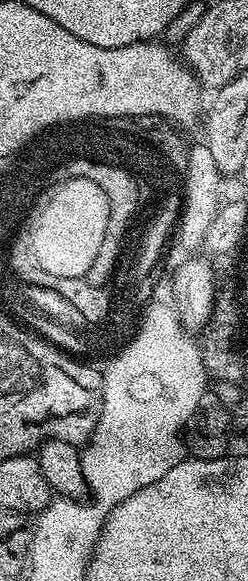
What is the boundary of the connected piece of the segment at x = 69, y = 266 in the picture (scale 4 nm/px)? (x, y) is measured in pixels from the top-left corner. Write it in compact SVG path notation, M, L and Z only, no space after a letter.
M77 179L76 182L68 182L65 190L60 190L57 198L51 199L51 205L43 210L41 222L35 223L35 244L31 254L37 265L44 268L46 275L50 279L84 279L86 272L91 268L91 262L98 255L99 246L107 229L108 215L107 196L103 196L103 188L99 188L99 184L91 184L91 180L87 179Z

